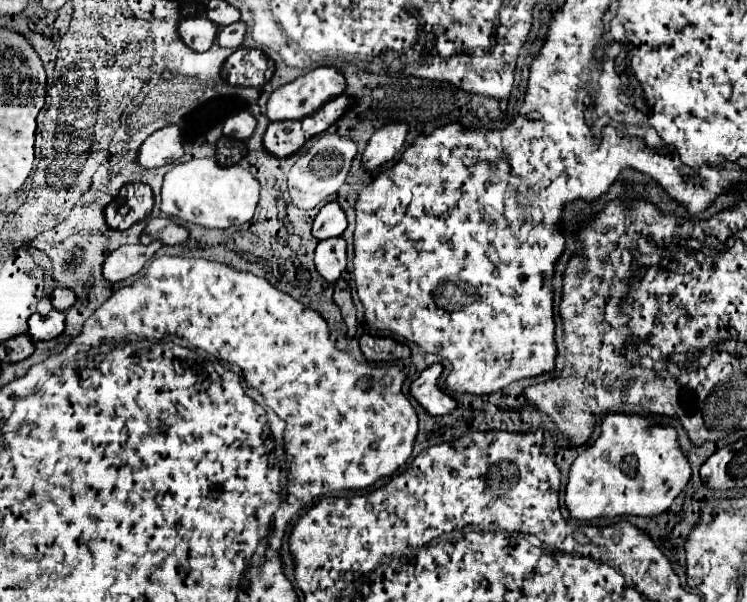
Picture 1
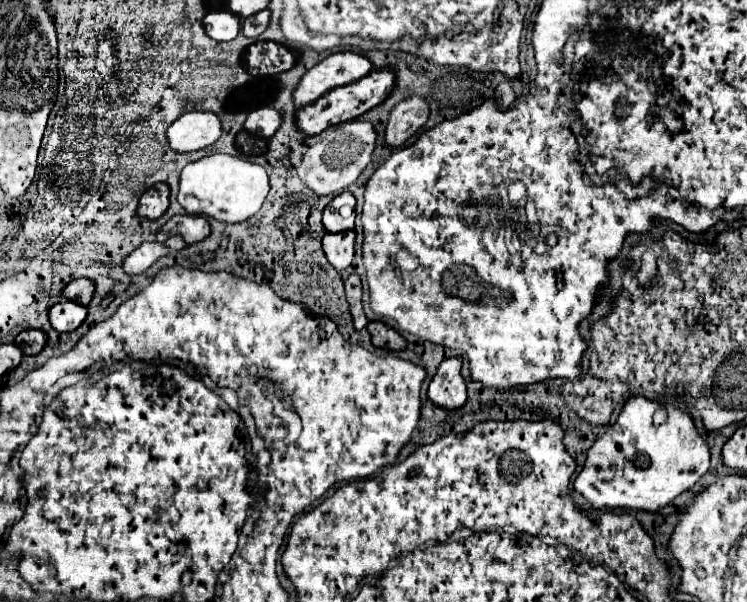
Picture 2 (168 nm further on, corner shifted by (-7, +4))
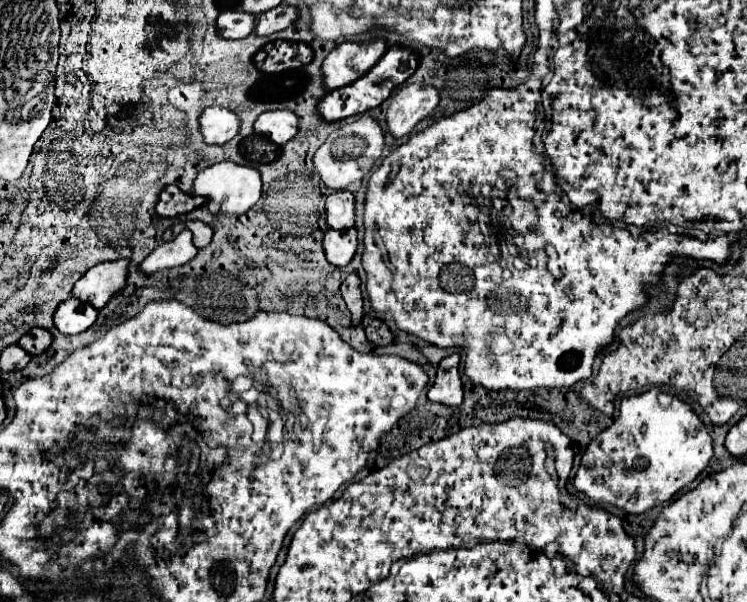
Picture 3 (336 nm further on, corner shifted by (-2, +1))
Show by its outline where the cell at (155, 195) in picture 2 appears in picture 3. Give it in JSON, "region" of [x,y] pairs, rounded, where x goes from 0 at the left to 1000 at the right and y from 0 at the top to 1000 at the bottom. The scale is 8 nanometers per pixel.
{"region":[[[224,307],[216,321],[213,321],[213,331],[210,331],[210,357],[216,360],[237,360],[237,357],[245,357],[245,354],[253,354],[256,347],[266,344],[269,341],[269,331],[258,331],[256,324],[240,317],[234,307]]]}

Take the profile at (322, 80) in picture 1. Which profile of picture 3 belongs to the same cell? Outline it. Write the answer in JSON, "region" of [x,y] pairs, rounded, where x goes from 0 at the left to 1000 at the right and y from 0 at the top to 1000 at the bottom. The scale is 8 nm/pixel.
{"region":[[[505,65],[497,71],[470,71],[462,68],[451,75],[432,101],[432,145],[438,151],[462,145],[475,131],[486,128],[518,85],[515,68]]]}

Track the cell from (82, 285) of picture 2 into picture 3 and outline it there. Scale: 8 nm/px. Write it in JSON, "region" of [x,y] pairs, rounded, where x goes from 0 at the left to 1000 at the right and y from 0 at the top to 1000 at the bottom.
{"region":[[[170,430],[141,434],[122,444],[98,477],[98,493],[124,507],[127,513],[141,510],[141,503],[167,477]]]}

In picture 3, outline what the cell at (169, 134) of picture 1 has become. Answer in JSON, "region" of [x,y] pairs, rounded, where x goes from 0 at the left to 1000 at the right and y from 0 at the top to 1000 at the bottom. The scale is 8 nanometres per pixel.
{"region":[[[277,178],[266,194],[266,214],[274,238],[296,241],[317,224],[320,198],[304,178]]]}

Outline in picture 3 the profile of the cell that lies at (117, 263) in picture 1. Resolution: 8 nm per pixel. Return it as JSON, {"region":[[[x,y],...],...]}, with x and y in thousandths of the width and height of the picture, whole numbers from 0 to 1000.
{"region":[[[242,384],[232,400],[210,407],[194,434],[186,440],[191,453],[207,453],[213,447],[226,447],[226,444],[240,444],[256,434],[264,424],[264,410],[256,404],[253,384]]]}

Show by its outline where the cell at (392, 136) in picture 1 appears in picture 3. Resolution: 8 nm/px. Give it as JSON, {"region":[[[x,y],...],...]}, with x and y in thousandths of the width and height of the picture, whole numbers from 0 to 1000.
{"region":[[[542,141],[523,161],[518,181],[518,214],[526,228],[542,228],[588,171],[588,154],[572,141]]]}

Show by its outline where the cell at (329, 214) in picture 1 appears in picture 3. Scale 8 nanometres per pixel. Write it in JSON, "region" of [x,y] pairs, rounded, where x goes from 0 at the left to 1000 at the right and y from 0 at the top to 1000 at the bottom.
{"region":[[[467,317],[443,321],[435,334],[435,357],[440,380],[470,380],[475,374],[475,327]]]}

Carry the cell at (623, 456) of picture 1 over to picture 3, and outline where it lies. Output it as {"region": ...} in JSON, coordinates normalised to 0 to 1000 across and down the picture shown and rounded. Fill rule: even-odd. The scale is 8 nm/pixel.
{"region":[[[871,646],[866,653],[837,659],[831,666],[829,693],[821,699],[821,706],[813,709],[810,716],[805,716],[786,739],[775,782],[767,796],[767,806],[772,816],[783,819],[797,836],[818,836],[842,852],[863,852],[866,846],[885,839],[888,832],[898,829],[909,812],[914,812],[925,799],[930,799],[933,789],[946,776],[952,759],[954,759],[952,726],[949,726],[944,706],[938,703],[938,696],[928,686],[928,679],[909,663],[901,663],[901,669],[896,676],[885,676],[877,663],[877,646]],[[855,696],[858,696],[858,709],[866,706],[863,719],[858,716],[858,729],[855,729],[855,709],[853,709]],[[813,766],[818,769],[815,776],[813,776]],[[847,822],[853,822],[850,832],[845,832]]]}

